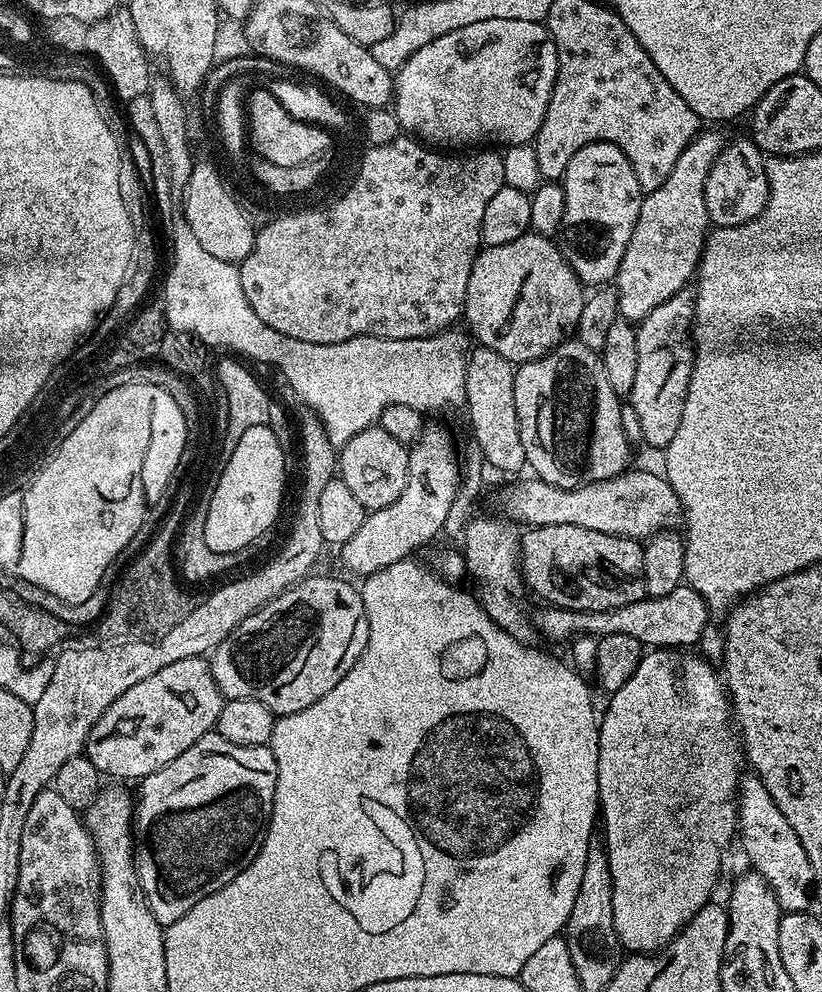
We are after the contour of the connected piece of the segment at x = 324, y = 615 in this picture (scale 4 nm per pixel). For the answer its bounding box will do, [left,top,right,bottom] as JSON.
[210,575,368,717]

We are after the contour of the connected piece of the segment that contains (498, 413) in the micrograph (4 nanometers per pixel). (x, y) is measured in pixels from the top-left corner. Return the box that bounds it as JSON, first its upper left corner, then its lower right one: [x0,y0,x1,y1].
[464,346,527,472]

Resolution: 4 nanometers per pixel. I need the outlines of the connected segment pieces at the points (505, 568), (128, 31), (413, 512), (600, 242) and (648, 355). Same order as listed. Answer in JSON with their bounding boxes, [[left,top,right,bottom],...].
[[464,516,534,642],[82,11,154,102],[339,424,462,578],[558,142,642,286],[630,290,696,450]]

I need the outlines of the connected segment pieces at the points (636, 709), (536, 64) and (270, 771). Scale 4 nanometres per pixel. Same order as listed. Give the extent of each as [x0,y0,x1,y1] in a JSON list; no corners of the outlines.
[[598,650,742,954],[391,14,558,150],[134,730,278,926]]

